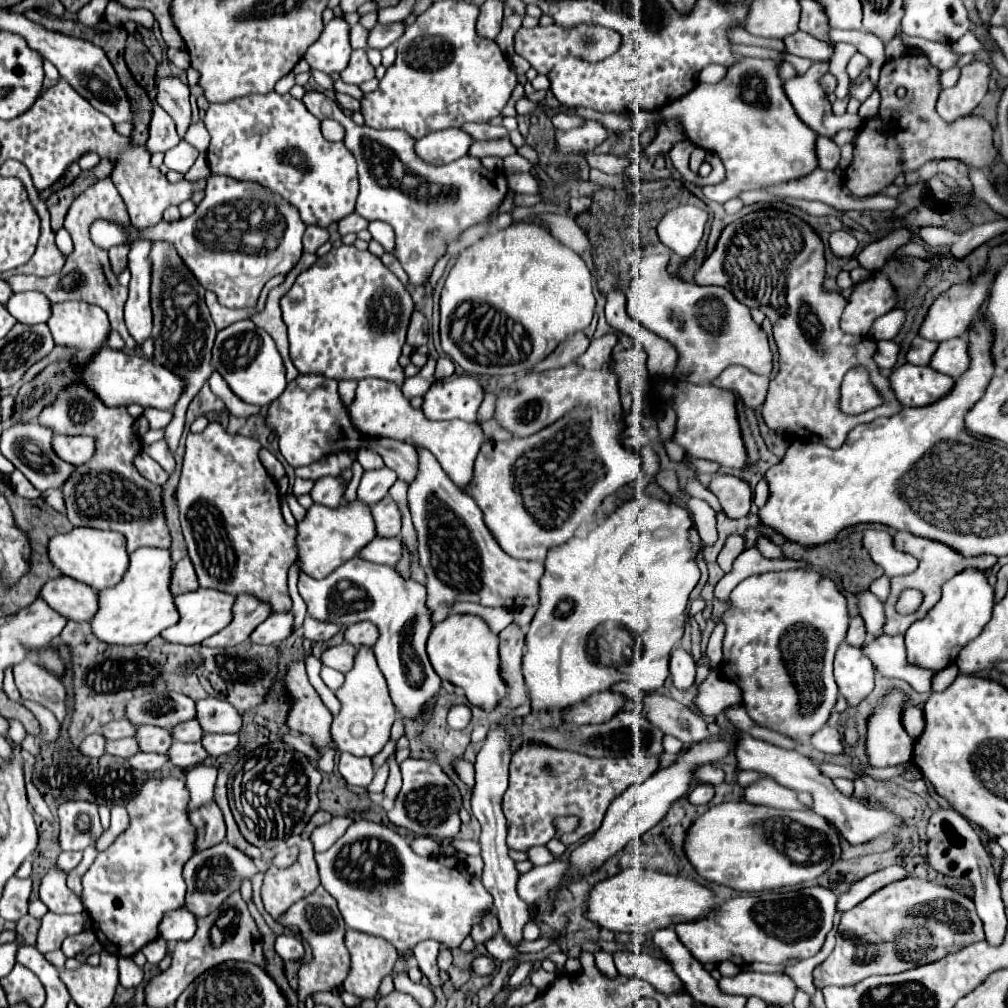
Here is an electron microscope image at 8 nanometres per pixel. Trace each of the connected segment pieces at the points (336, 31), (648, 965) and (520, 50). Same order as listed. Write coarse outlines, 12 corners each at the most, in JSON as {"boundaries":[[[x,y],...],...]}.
{"boundaries":[[[344,15],[324,25],[304,59],[312,69],[340,73],[350,59]],[[614,953],[622,975],[662,993],[682,991],[668,961],[650,953]],[[580,24],[520,29],[516,53],[538,73],[562,57],[612,55],[620,35]]]}

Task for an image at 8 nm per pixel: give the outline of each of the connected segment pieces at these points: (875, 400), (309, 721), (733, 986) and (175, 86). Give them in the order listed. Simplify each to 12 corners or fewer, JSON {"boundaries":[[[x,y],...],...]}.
{"boundaries":[[[866,367],[842,381],[840,409],[858,415],[882,405]],[[304,663],[290,665],[292,731],[320,751],[332,741],[332,713],[310,685]],[[740,971],[722,977],[724,993],[764,995],[784,1007],[796,985],[782,973]],[[156,77],[156,103],[178,135],[190,127],[190,89],[178,77]]]}

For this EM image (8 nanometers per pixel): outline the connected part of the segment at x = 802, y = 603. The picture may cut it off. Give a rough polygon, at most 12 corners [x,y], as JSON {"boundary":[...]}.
{"boundary":[[816,571],[744,579],[722,671],[796,741],[830,717],[846,597]]}

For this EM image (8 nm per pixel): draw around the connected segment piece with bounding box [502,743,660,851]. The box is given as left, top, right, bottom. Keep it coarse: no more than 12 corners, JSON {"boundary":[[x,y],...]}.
{"boundary":[[522,743],[504,793],[508,847],[546,845],[554,817],[592,835],[658,755],[592,759]]}

